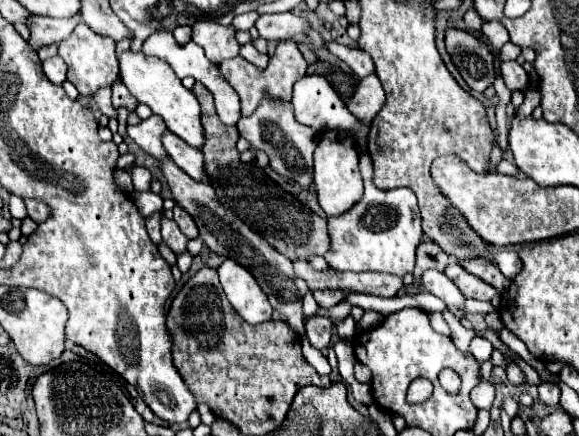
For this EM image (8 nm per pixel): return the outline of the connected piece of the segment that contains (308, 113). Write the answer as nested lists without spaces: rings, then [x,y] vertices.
[[[305,75],[303,79],[299,79],[293,87],[293,109],[295,109],[295,119],[303,125],[309,125],[317,131],[325,131],[325,129],[349,129],[358,133],[358,140],[362,140],[361,149],[367,150],[367,136],[369,128],[364,127],[361,121],[357,121],[357,117],[353,117],[353,113],[349,113],[349,109],[345,107],[345,103],[341,101],[341,97],[333,91],[333,87],[329,85],[329,81],[321,75]]]

